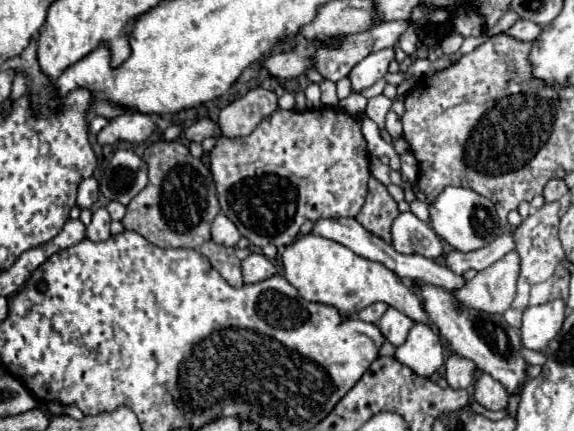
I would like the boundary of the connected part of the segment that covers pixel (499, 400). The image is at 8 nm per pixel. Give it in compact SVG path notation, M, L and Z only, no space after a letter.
M479 374L475 384L475 400L487 410L507 410L509 404L505 388L489 374Z

